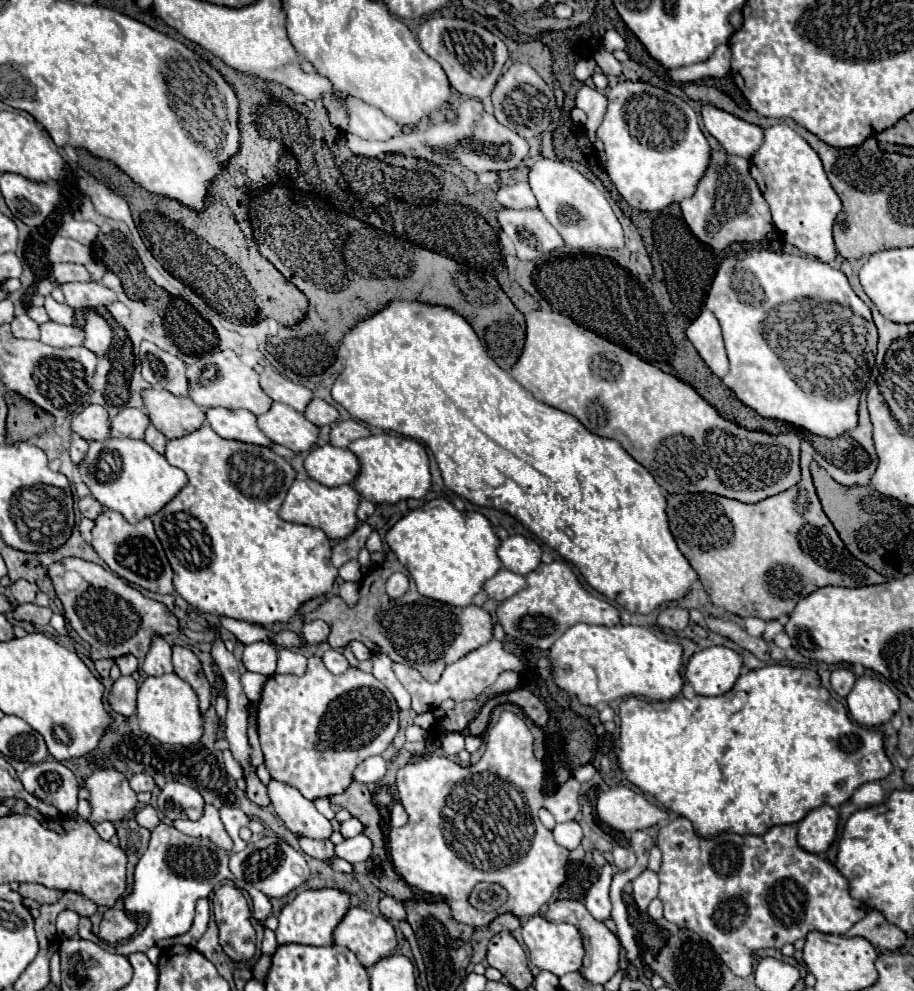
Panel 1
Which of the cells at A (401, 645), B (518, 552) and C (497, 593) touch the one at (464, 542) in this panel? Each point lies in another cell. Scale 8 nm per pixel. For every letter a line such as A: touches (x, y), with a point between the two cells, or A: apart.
A: touches (435, 599)
B: touches (497, 555)
C: touches (488, 578)

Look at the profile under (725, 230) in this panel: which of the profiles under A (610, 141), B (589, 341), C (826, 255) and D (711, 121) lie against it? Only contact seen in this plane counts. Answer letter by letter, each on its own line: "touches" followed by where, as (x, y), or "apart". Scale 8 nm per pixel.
A: touches (700, 180)
B: apart
C: touches (762, 195)
D: touches (735, 154)

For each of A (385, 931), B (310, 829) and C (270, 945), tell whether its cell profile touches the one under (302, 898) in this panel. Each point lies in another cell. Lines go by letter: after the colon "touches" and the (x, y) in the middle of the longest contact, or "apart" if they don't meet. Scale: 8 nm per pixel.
A: touches (339, 922)
B: apart
C: touches (276, 938)

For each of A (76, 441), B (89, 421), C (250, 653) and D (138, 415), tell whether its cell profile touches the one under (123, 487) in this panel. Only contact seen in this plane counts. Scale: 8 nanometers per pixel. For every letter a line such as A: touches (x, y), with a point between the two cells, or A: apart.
A: touches (84, 454)
B: touches (99, 440)
C: apart
D: touches (126, 437)

